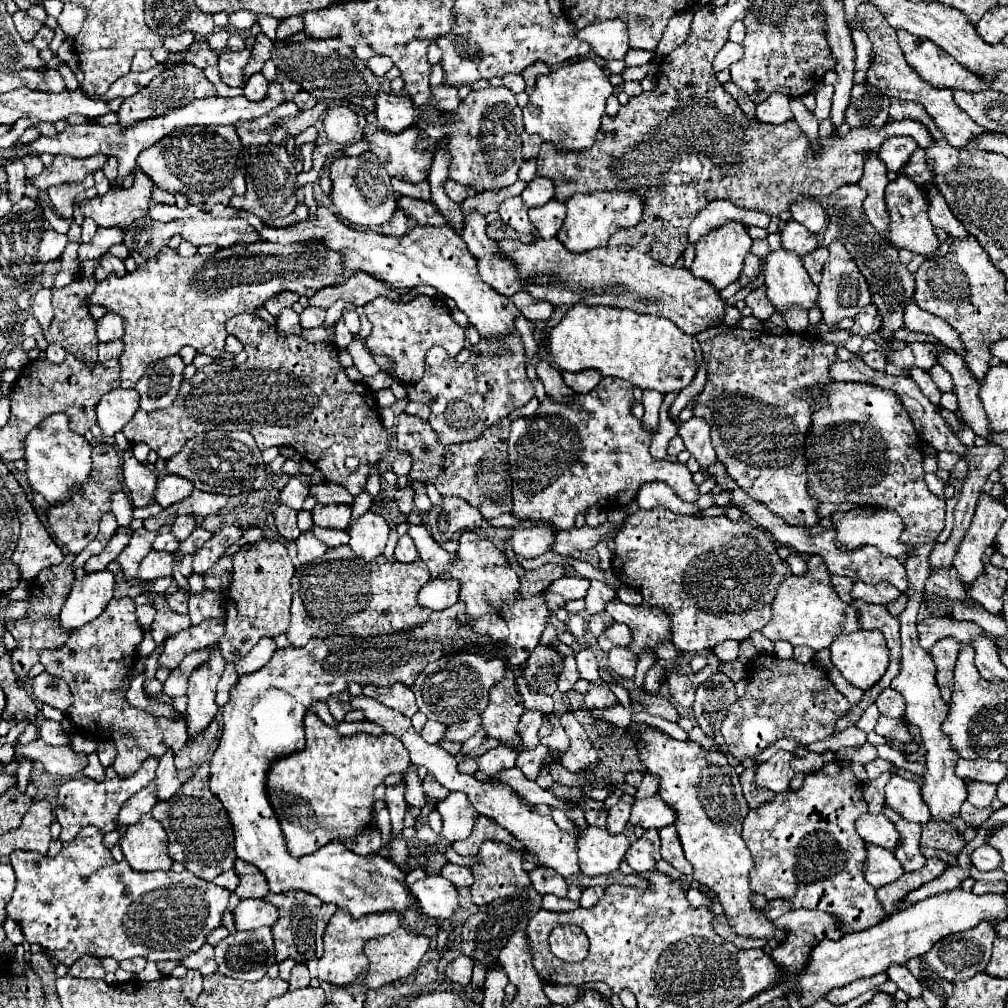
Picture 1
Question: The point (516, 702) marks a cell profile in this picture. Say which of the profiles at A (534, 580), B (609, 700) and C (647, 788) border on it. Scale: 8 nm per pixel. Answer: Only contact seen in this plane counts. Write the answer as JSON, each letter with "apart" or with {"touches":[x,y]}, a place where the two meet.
{"A":"apart","B":"apart","C":"apart"}

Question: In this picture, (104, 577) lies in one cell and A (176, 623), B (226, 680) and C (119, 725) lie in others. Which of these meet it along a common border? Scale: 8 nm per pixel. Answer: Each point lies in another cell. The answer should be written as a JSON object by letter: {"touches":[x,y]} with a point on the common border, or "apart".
{"A":"apart","B":"apart","C":{"touches":[94,618]}}

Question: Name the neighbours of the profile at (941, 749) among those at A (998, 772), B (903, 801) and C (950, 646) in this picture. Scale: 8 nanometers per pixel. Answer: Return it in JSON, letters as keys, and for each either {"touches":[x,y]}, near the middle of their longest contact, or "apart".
{"A":{"touches":[954,771]},"B":{"touches":[925,802]},"C":{"touches":[936,680]}}

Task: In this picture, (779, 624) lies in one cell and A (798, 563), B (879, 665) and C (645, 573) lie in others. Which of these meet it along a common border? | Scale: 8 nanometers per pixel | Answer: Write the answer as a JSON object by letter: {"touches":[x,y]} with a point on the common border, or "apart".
{"A":{"touches":[806,568]},"B":{"touches":[841,635]},"C":{"touches":[772,602]}}

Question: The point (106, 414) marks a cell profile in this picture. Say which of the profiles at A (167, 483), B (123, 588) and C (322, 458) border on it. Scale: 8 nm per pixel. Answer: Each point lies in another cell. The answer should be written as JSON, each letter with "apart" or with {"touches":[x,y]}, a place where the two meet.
{"A":"apart","B":"apart","C":{"touches":[131,419]}}

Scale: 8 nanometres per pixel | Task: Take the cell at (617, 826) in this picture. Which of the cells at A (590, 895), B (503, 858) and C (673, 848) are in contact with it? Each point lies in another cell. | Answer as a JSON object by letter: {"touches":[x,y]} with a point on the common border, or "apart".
{"A":"apart","B":"apart","C":"apart"}

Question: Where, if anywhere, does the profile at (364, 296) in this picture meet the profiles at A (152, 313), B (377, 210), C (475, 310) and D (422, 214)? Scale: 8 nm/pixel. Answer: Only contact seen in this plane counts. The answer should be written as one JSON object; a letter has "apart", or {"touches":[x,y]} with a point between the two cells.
{"A":{"touches":[328,286]},"B":"apart","C":{"touches":[370,275]},"D":"apart"}

